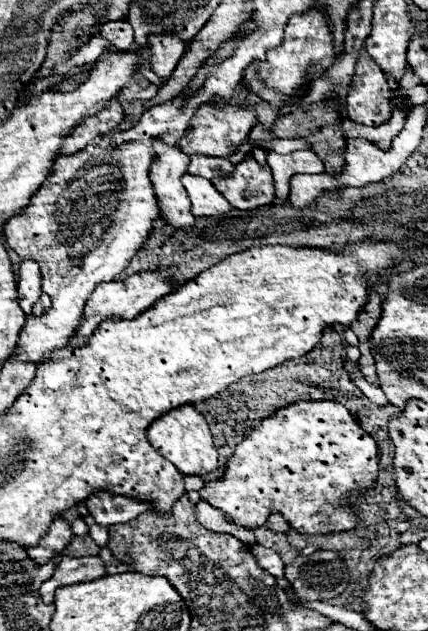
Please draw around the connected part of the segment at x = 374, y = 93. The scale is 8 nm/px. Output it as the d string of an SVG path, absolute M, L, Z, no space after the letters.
M363 50L345 100L349 118L365 126L381 126L391 118L391 100L393 92L389 90L383 70L379 70Z

